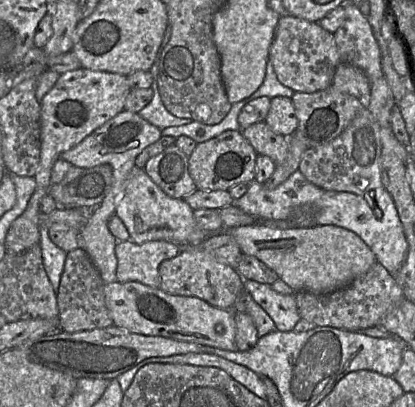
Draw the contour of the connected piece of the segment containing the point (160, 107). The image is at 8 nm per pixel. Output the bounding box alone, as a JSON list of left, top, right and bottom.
[139,24,192,130]

